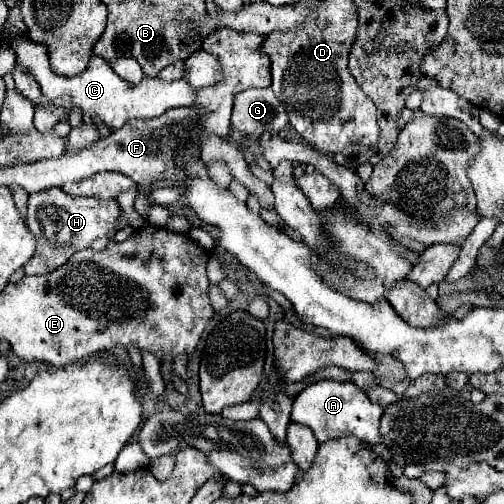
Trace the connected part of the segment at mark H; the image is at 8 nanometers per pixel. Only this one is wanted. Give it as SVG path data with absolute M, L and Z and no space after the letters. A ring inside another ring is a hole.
M48 189L28 199L26 225L36 237L36 251L32 259L24 265L26 275L44 275L60 265L64 265L76 251L90 247L98 237L108 237L120 219L120 205L116 199L96 199L96 197L70 197L62 189Z

